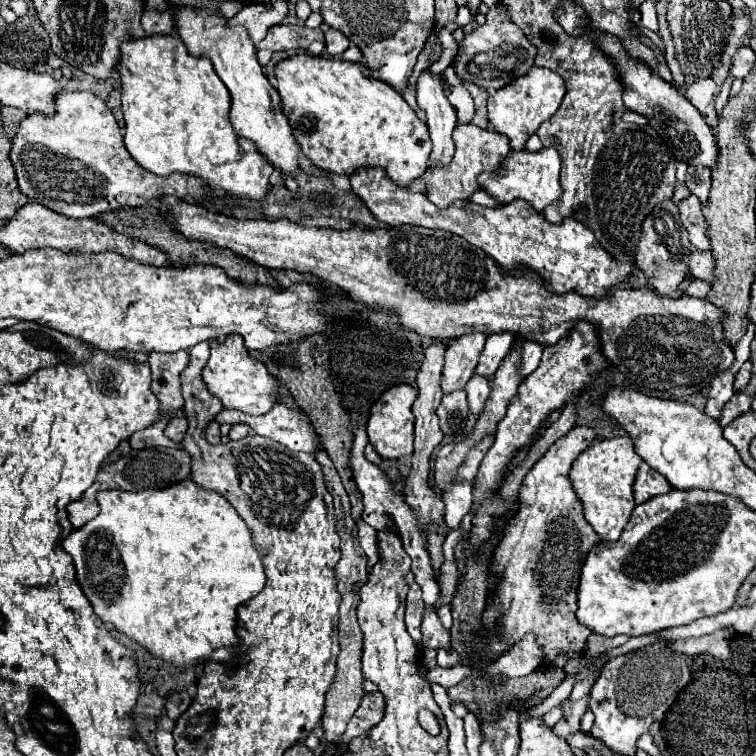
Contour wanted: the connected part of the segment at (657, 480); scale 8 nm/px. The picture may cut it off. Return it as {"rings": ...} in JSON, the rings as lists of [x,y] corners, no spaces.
{"rings":[[[642,463],[638,467],[638,473],[636,473],[636,481],[634,481],[634,501],[636,503],[644,503],[648,501],[650,497],[656,497],[656,495],[662,495],[662,493],[668,493],[672,487],[668,485],[666,477],[652,471],[652,467],[648,467],[646,463]]]}

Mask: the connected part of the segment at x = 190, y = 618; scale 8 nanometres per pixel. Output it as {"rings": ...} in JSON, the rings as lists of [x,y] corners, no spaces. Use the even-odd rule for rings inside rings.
{"rings":[[[190,477],[184,481],[178,481],[178,485],[170,485],[164,489],[156,489],[156,491],[120,491],[120,489],[108,489],[108,491],[98,491],[96,493],[96,501],[100,507],[100,513],[88,521],[84,527],[74,529],[64,541],[62,547],[68,555],[72,555],[74,561],[74,569],[78,571],[78,583],[84,591],[84,595],[90,599],[94,613],[104,621],[104,623],[112,623],[122,635],[138,641],[142,647],[146,647],[152,655],[176,665],[176,667],[190,667],[196,661],[220,661],[226,663],[232,659],[236,645],[238,645],[238,637],[234,633],[234,625],[236,625],[236,607],[248,599],[252,599],[254,595],[258,595],[266,583],[266,575],[262,569],[262,557],[258,555],[258,551],[252,545],[252,537],[250,531],[246,529],[246,523],[242,521],[242,517],[236,513],[236,509],[216,491],[210,489],[202,489],[198,483],[194,483]]]}

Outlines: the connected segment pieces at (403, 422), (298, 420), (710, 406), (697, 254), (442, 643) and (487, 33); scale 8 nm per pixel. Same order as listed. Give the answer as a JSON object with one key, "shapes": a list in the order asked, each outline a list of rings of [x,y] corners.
{"shapes":[[[[396,385],[388,391],[384,391],[374,405],[370,407],[368,417],[368,439],[384,459],[408,459],[412,455],[412,443],[414,443],[414,415],[412,415],[412,403],[416,399],[416,389],[412,385]]],[[[274,405],[264,415],[248,415],[234,409],[222,409],[216,415],[216,421],[220,423],[246,423],[250,425],[258,435],[270,437],[292,451],[304,451],[304,453],[315,453],[316,449],[322,449],[319,438],[316,437],[312,425],[304,415],[298,411],[288,409],[286,405]]],[[[734,361],[734,365],[726,371],[722,371],[722,375],[716,375],[712,379],[710,385],[710,393],[708,393],[708,401],[704,407],[704,413],[712,419],[720,419],[722,415],[722,407],[728,403],[728,399],[734,395],[734,381],[736,381],[736,373],[742,365],[738,365],[738,361]]],[[[690,245],[690,259],[688,259],[688,267],[690,267],[690,273],[698,279],[704,279],[708,283],[714,281],[714,273],[712,273],[712,267],[714,267],[714,257],[710,251],[700,251],[696,249],[694,245]]],[[[426,607],[424,621],[422,621],[422,645],[424,647],[440,647],[440,649],[452,649],[450,647],[450,631],[444,629],[438,617],[434,617],[432,607]]],[[[496,3],[486,13],[486,23],[476,27],[472,33],[468,33],[462,39],[452,65],[460,79],[466,79],[482,89],[496,91],[502,89],[504,85],[510,85],[516,77],[522,77],[534,65],[534,57],[536,57],[536,47],[524,37],[522,29],[512,23],[508,9],[502,3]]]]}

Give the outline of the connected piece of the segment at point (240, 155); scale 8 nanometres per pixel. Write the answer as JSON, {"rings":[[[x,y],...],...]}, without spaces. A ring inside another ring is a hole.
{"rings":[[[146,35],[136,41],[120,43],[118,75],[122,81],[122,113],[124,113],[124,143],[130,155],[148,171],[156,175],[186,173],[202,177],[210,189],[222,189],[234,197],[264,199],[268,193],[268,179],[274,167],[260,155],[260,151],[244,137],[238,137],[230,123],[230,93],[216,77],[212,63],[204,57],[192,57],[180,41],[172,35]]]}

